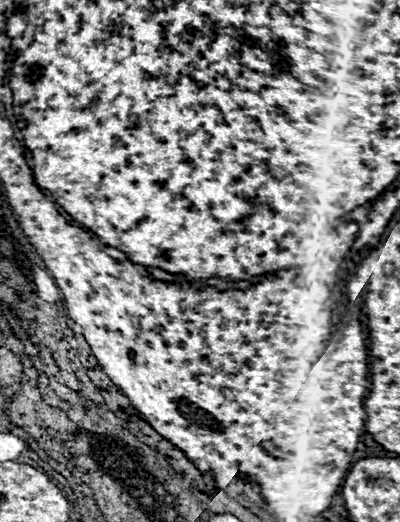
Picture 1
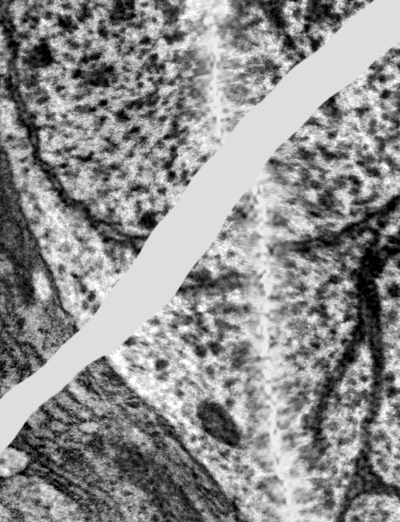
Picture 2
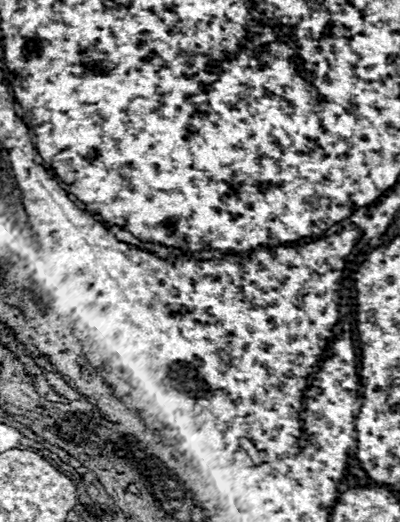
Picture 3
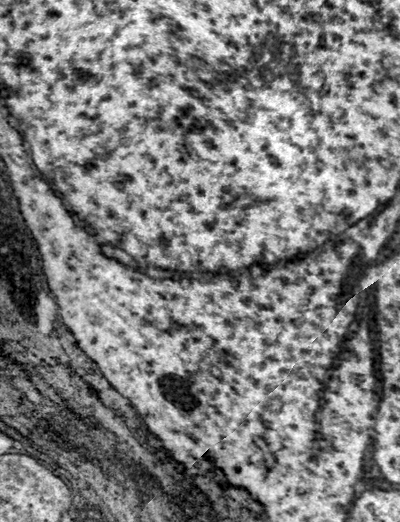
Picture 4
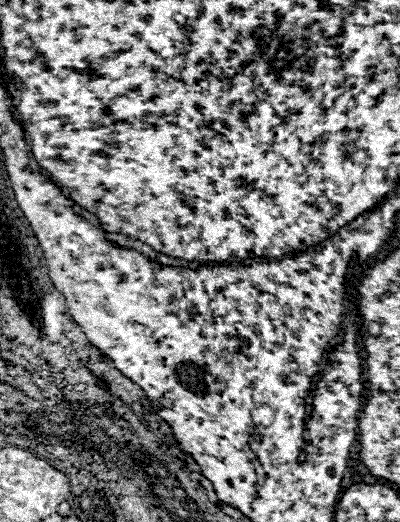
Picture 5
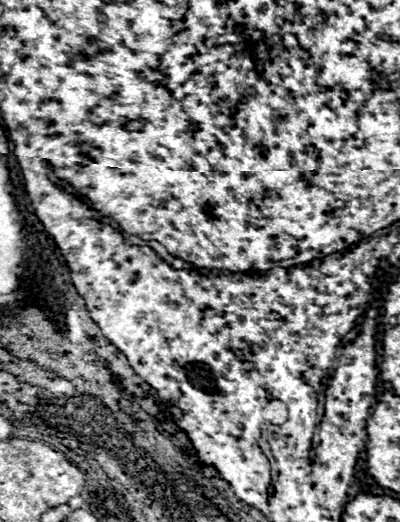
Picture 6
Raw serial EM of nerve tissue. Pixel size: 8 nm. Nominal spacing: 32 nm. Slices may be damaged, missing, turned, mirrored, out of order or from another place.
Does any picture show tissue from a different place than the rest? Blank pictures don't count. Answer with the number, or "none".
none

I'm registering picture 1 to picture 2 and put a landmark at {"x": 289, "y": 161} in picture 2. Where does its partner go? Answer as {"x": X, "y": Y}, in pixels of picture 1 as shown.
{"x": 292, "y": 179}

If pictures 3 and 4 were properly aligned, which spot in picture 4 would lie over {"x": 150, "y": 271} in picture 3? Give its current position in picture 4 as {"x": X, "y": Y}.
{"x": 142, "y": 287}

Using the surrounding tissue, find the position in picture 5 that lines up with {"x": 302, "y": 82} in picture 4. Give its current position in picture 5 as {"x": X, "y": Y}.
{"x": 315, "y": 71}

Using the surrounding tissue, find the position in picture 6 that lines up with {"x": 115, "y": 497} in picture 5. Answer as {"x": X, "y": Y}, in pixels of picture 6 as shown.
{"x": 136, "y": 503}

